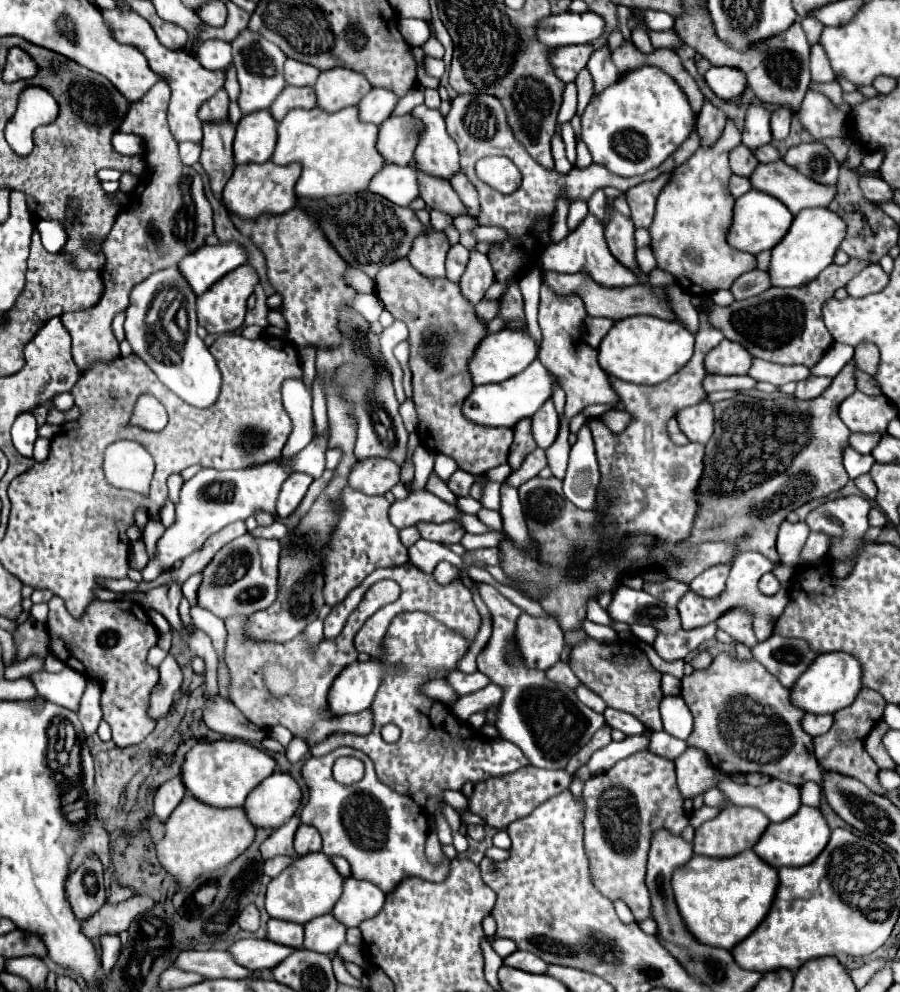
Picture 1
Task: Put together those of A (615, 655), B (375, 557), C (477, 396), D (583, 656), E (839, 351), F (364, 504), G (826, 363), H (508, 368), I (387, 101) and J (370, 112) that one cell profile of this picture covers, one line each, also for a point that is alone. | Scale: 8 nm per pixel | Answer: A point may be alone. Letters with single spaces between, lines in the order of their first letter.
A D
B F
C
E G
H
I J

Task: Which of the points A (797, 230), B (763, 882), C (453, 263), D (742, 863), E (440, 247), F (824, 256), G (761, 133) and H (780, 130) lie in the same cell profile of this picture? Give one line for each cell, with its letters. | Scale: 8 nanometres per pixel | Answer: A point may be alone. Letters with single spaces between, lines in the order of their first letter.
A F
B D
C
E
G
H

